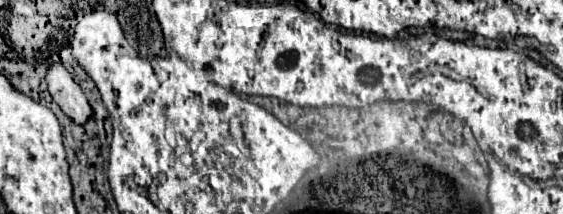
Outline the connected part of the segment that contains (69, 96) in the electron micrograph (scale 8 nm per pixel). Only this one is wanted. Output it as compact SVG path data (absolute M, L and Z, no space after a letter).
M53 63L47 69L47 85L53 101L61 107L65 115L69 115L75 123L83 125L87 117L91 115L91 107L87 103L87 97L83 95L81 87L73 81L73 77L65 71L61 63Z

